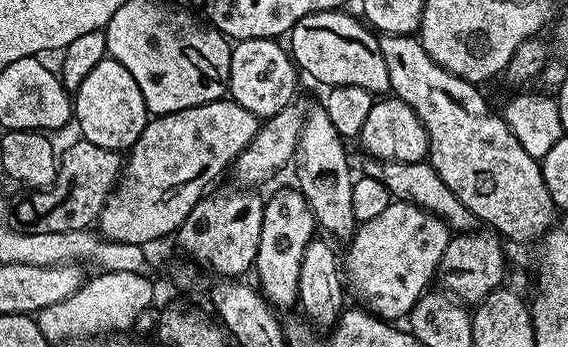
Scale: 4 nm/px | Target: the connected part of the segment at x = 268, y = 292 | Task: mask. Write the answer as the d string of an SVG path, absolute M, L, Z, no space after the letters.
M297 189L278 191L265 200L263 224L260 227L259 249L253 270L258 271L257 286L267 303L279 308L298 303L298 282L304 249L316 237L314 214L305 197Z

